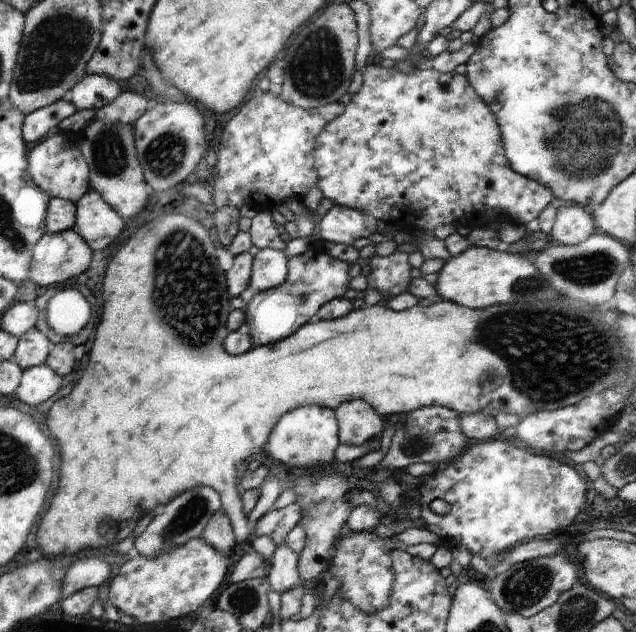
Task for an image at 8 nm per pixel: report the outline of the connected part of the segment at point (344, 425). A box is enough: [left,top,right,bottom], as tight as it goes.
[334,400,382,446]

